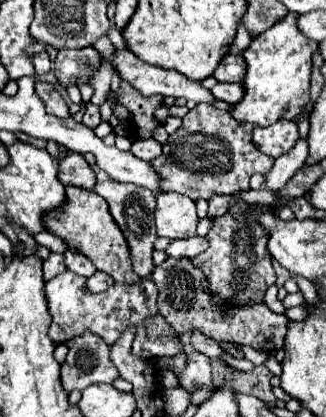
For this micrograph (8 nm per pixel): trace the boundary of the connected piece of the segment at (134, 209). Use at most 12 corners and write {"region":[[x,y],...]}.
{"region":[[98,183],[130,245],[134,271],[148,277],[156,195],[146,187]]}

